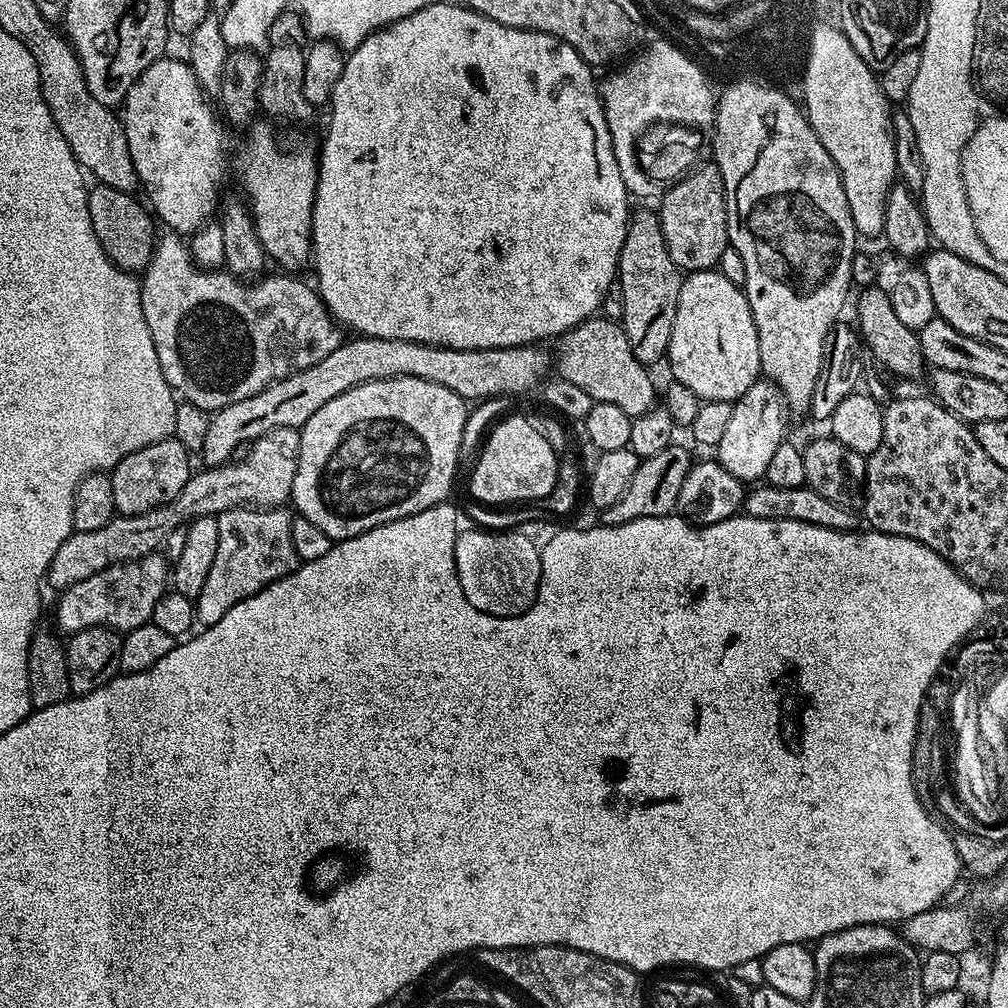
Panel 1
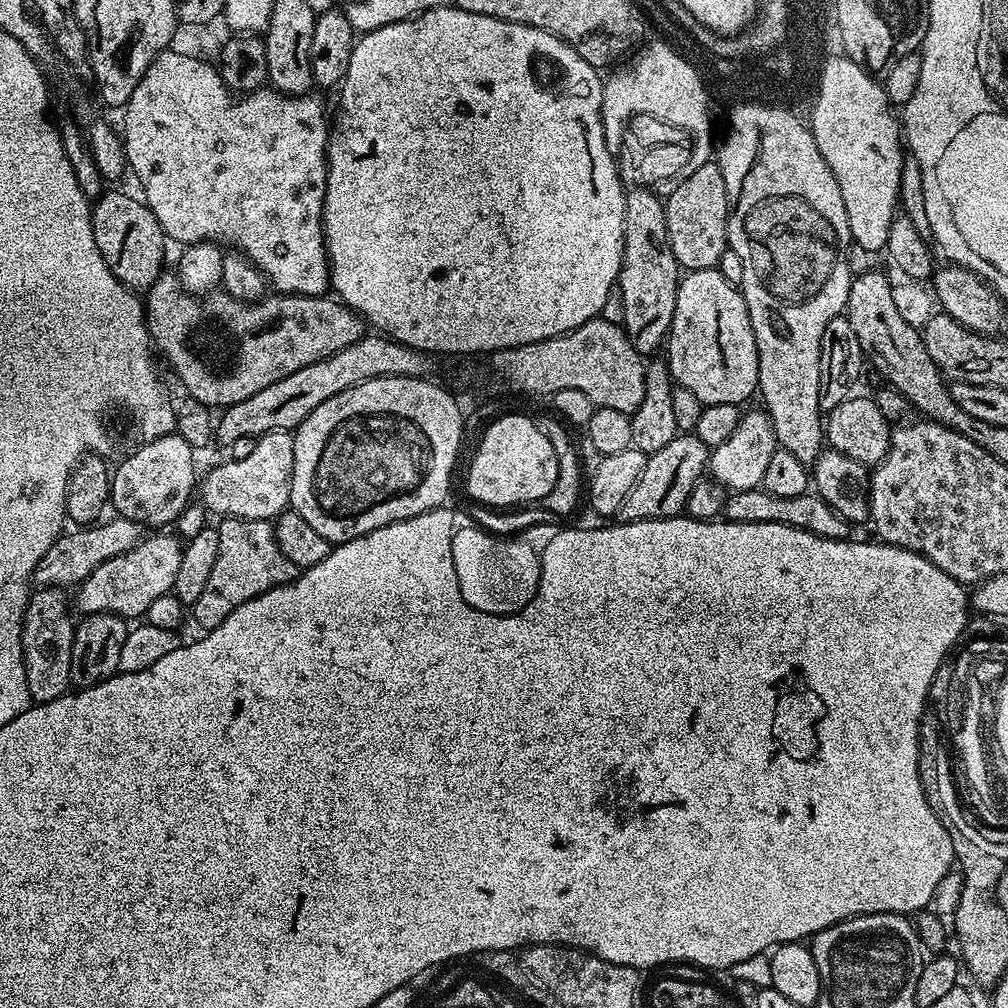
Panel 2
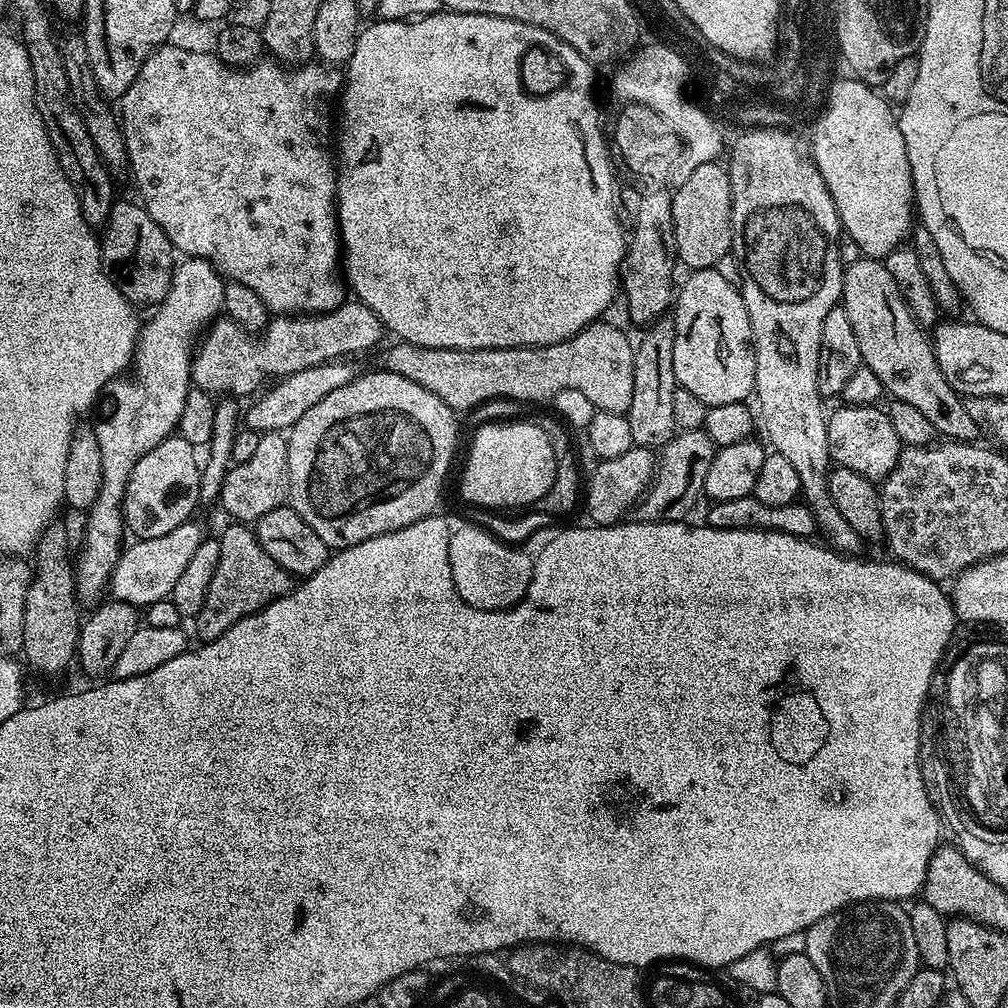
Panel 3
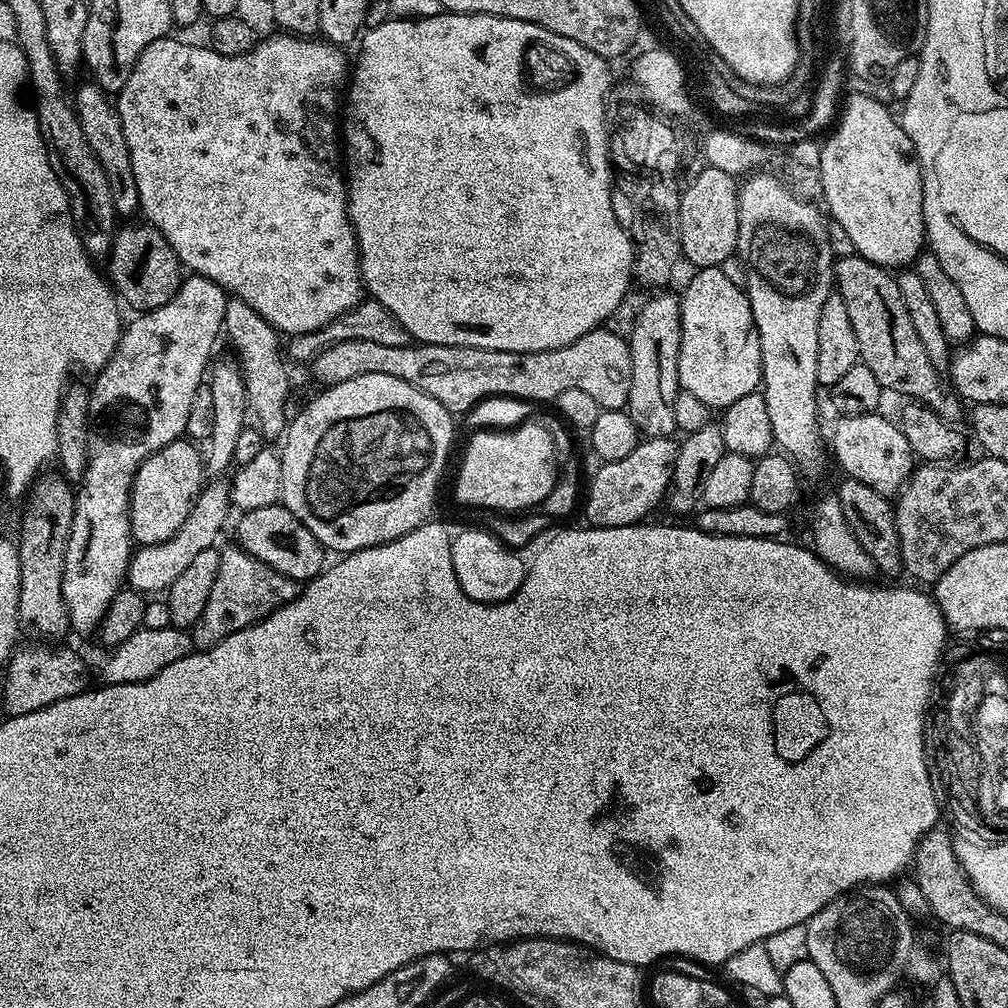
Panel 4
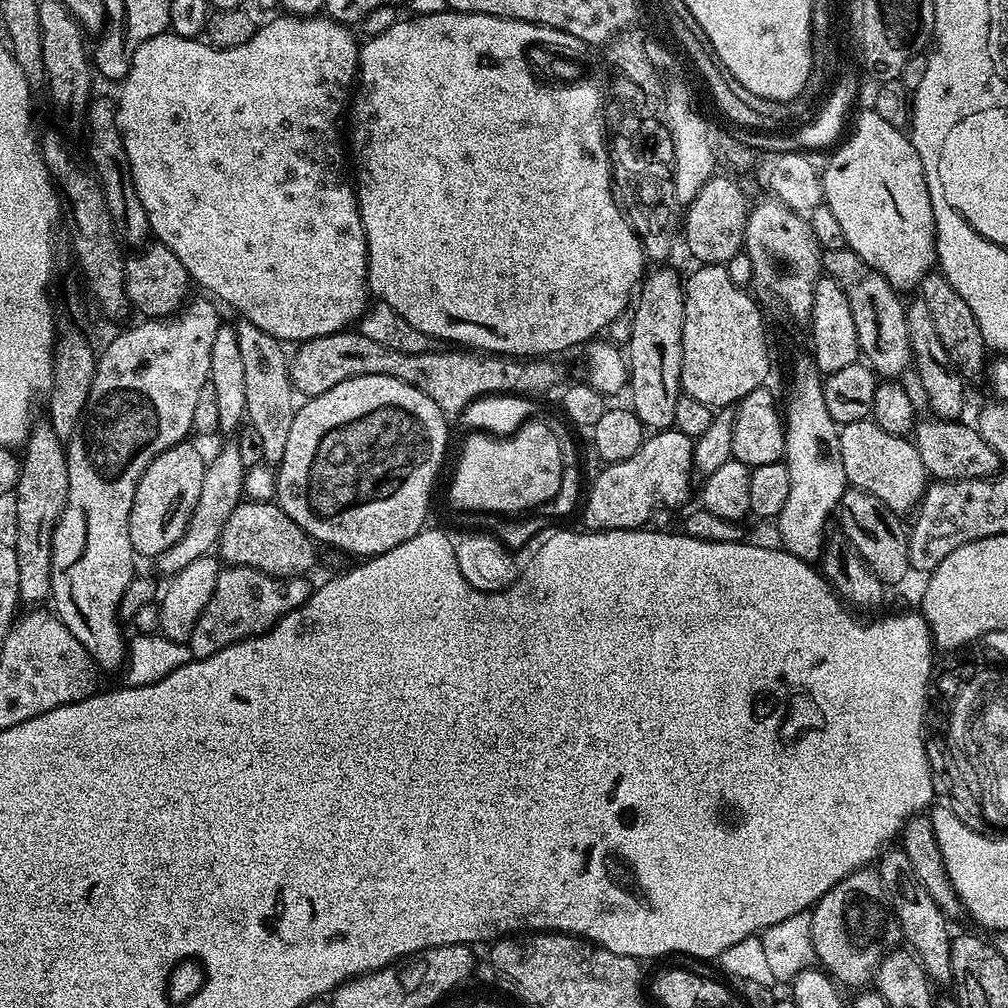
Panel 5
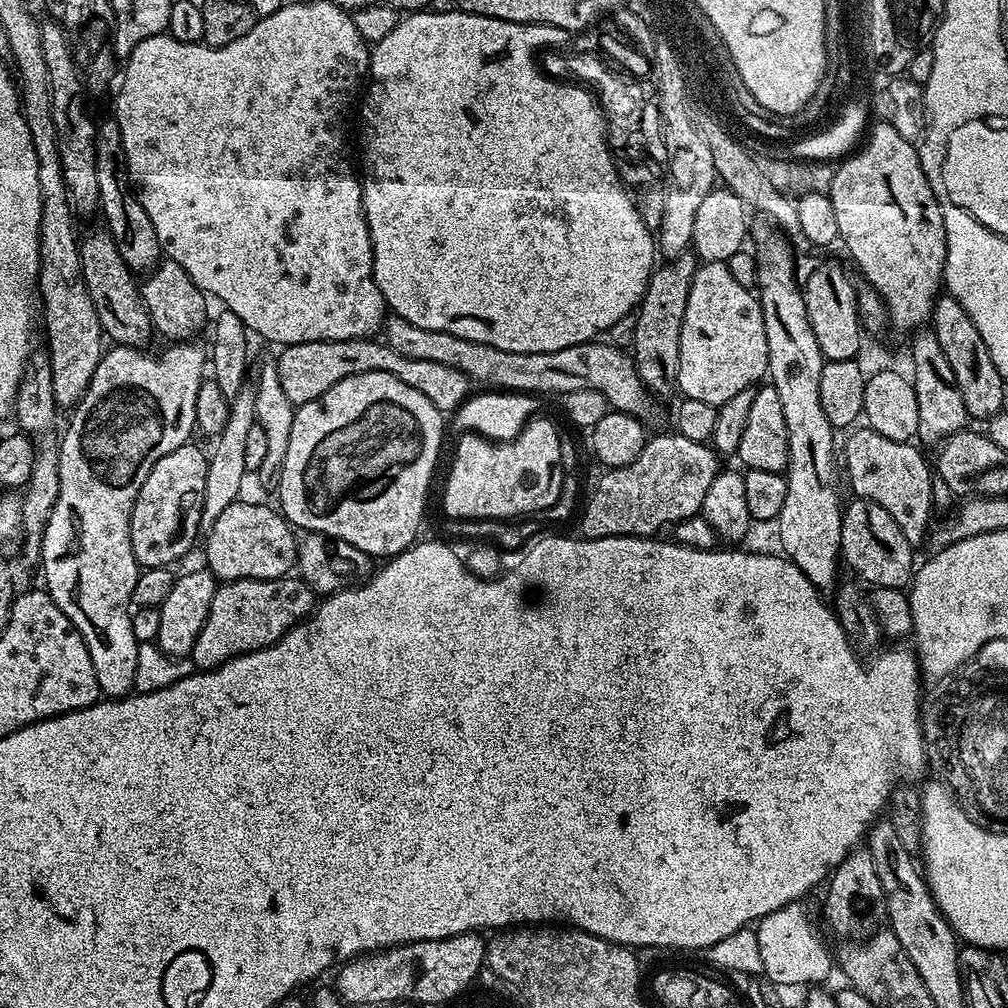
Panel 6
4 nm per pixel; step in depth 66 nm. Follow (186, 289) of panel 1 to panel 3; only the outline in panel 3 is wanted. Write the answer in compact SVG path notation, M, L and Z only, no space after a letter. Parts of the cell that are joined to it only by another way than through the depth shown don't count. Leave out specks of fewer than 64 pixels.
M355 298L329 312L277 315L269 319L259 338L227 318L217 319L208 331L199 337L198 347L192 353L192 384L203 392L224 392L220 394L232 398L255 393L263 380L298 374L298 370L310 370L310 366L331 360L352 358L355 352L368 352L386 336L378 314Z

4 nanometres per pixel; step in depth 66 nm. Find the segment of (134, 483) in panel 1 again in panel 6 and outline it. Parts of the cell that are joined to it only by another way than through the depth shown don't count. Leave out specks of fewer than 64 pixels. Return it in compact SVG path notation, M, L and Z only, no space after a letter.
M189 442L178 446L178 450L170 450L150 470L146 482L142 482L142 490L138 490L138 498L134 502L134 510L130 518L130 542L134 550L134 558L141 569L166 568L175 565L175 560L180 560L192 548L196 535L201 535L200 519L202 518L202 506L206 494L206 470L209 457L206 452Z

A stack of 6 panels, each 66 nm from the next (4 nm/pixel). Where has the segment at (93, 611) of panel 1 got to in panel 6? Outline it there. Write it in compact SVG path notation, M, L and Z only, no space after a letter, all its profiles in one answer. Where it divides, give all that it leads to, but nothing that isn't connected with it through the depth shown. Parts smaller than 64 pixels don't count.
M245 386L229 401L228 418L224 431L216 437L213 452L209 453L206 470L206 494L202 506L201 529L207 530L226 507L241 497L244 478L248 476L245 466L247 435L256 423L256 392L253 387Z

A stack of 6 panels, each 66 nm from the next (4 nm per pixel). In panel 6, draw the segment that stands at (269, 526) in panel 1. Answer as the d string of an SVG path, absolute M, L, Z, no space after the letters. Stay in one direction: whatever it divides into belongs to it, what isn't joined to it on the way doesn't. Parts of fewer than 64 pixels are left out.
M292 574L282 576L278 580L229 580L221 583L214 594L214 602L210 602L210 614L206 614L206 622L192 647L192 661L197 669L207 670L222 666L235 656L277 644L294 625L311 617L317 603L318 596L312 591L312 587Z

